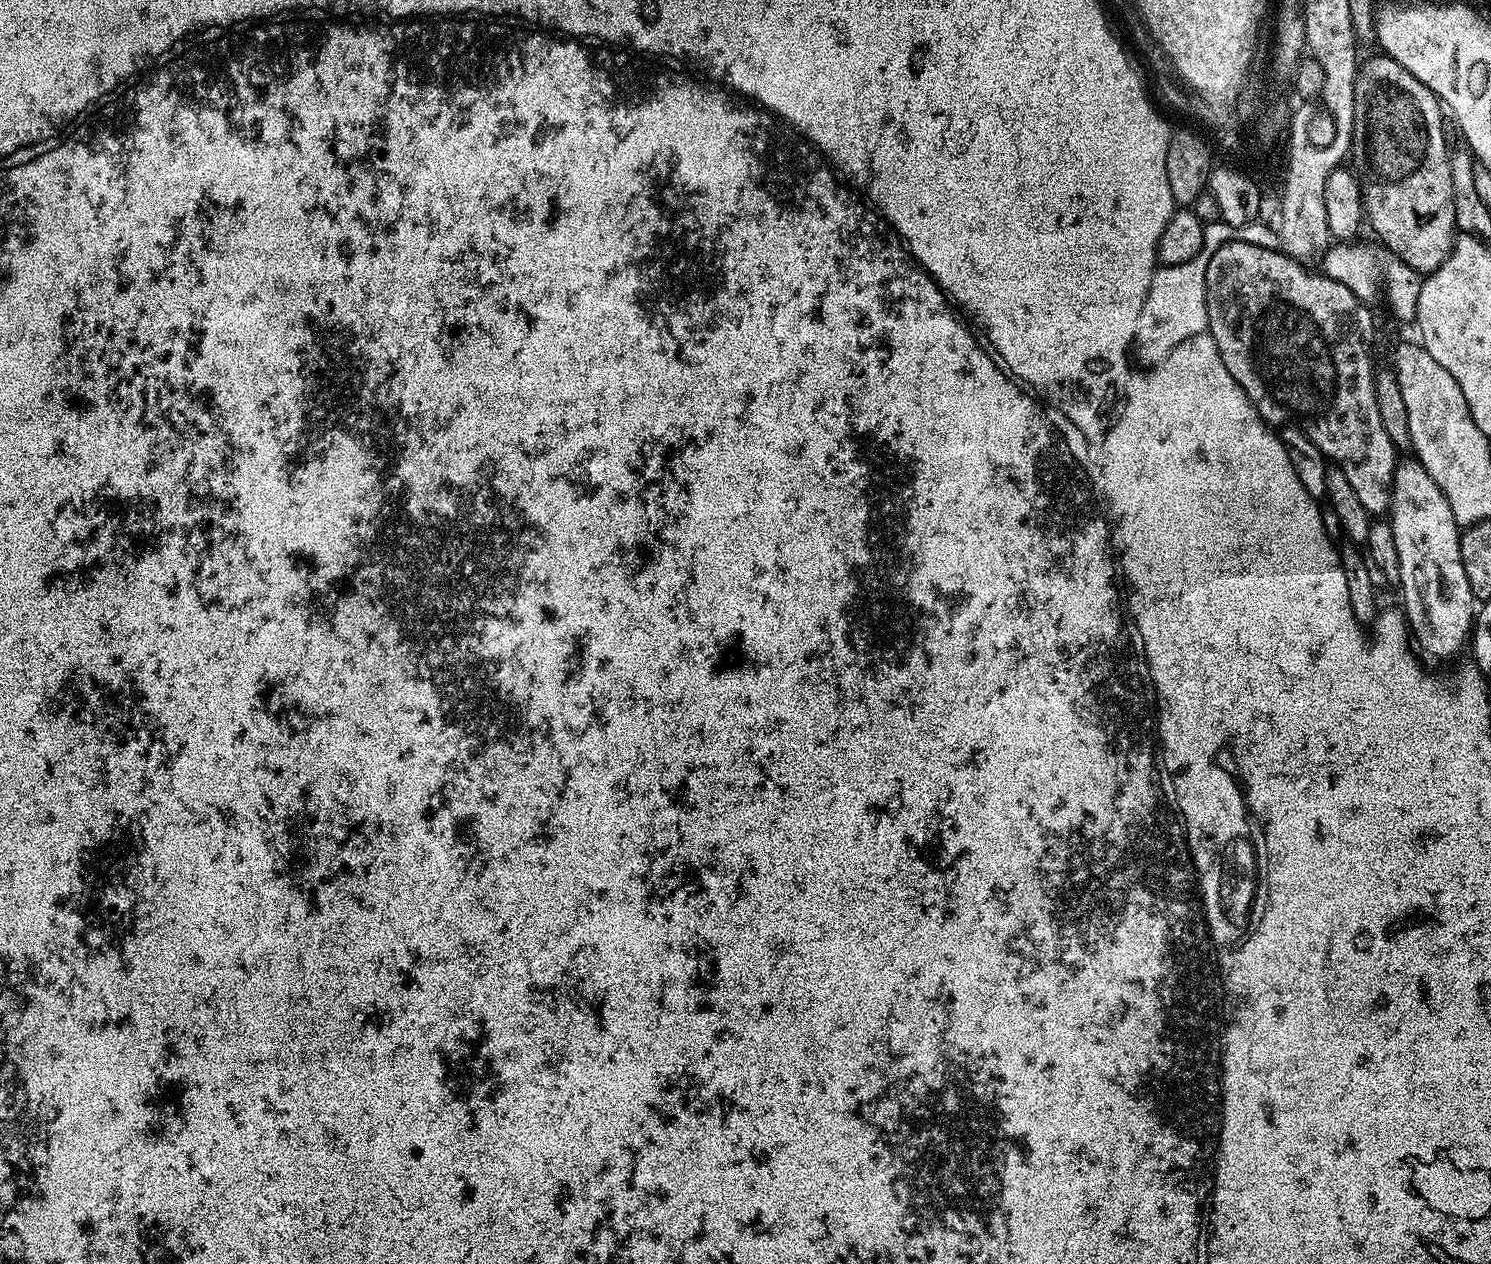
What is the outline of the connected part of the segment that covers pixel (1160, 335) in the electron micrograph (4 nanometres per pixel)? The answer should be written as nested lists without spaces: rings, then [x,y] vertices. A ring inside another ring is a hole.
[[[1257,220],[1243,227],[1232,227],[1230,224],[1219,221],[1204,224],[1202,249],[1188,262],[1161,265],[1152,272],[1150,286],[1147,288],[1145,301],[1142,302],[1142,312],[1137,313],[1134,322],[1130,322],[1130,335],[1128,344],[1124,344],[1124,365],[1128,367],[1128,372],[1133,372],[1136,376],[1147,376],[1153,369],[1157,368],[1177,348],[1182,341],[1189,340],[1190,337],[1201,335],[1208,324],[1208,311],[1205,306],[1205,272],[1210,264],[1213,252],[1228,240],[1242,240],[1250,242],[1252,245],[1262,246],[1264,249],[1278,250],[1280,248],[1279,231],[1262,224]]]

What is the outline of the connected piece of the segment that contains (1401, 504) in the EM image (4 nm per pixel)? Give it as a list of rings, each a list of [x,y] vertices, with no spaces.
[[[1415,458],[1401,459],[1394,470],[1392,479],[1392,503],[1390,505],[1390,523],[1394,530],[1394,546],[1398,546],[1400,563],[1399,587],[1404,587],[1406,619],[1410,625],[1415,643],[1420,644],[1432,656],[1452,656],[1460,647],[1465,647],[1474,628],[1474,597],[1470,582],[1466,582],[1466,570],[1460,561],[1460,533],[1462,531],[1446,502],[1446,494],[1426,474],[1426,470]]]

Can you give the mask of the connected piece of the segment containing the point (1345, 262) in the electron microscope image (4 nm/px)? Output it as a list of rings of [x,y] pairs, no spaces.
[[[1336,242],[1326,253],[1328,268],[1326,275],[1334,282],[1342,282],[1346,290],[1350,290],[1357,298],[1365,302],[1373,302],[1379,296],[1385,296],[1392,312],[1400,320],[1415,321],[1418,310],[1418,294],[1420,293],[1421,273],[1416,272],[1406,262],[1402,262],[1393,252],[1379,243],[1356,244],[1357,242]]]

